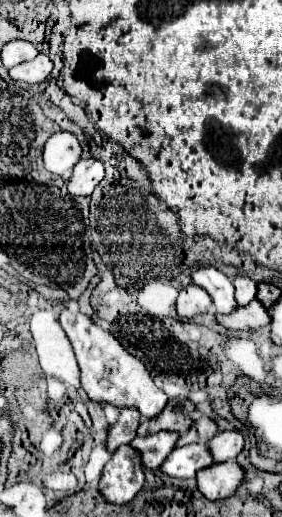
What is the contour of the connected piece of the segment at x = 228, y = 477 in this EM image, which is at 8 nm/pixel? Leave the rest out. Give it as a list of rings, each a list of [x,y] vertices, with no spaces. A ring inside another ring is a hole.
[[[237,461],[215,463],[211,469],[207,467],[205,471],[197,473],[197,487],[207,499],[217,501],[231,497],[241,487],[243,479],[245,469]]]

